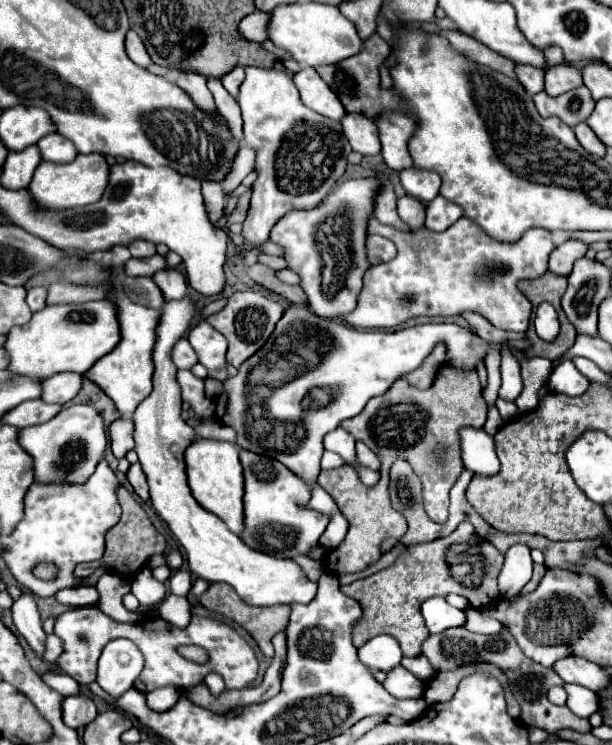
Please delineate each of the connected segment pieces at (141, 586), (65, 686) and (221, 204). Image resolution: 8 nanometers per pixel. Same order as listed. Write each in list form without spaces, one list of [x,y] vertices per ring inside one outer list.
[[[143,566],[133,578],[131,592],[137,596],[141,608],[151,608],[151,606],[157,606],[165,598],[167,588],[163,582],[153,578],[149,566]]]
[[[47,672],[47,674],[43,674],[43,680],[45,680],[53,690],[57,690],[57,692],[63,694],[63,696],[75,696],[75,694],[81,694],[79,684],[77,684],[73,678],[69,678],[67,674]]]
[[[203,180],[203,182],[201,182],[201,187],[209,219],[214,223],[224,214],[223,211],[226,206],[225,196],[218,182]]]

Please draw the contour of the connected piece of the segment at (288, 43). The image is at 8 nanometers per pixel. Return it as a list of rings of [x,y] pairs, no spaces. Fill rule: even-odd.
[[[307,2],[307,4],[283,4],[271,12],[269,38],[289,50],[297,62],[303,66],[321,66],[321,64],[337,64],[353,54],[359,54],[363,40],[357,36],[353,22],[349,22],[337,6]]]

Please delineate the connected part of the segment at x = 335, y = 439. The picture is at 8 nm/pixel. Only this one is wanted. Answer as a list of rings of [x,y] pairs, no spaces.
[[[337,428],[337,430],[329,432],[323,440],[323,446],[325,446],[325,450],[333,450],[333,452],[341,454],[347,460],[347,464],[359,468],[357,460],[355,460],[355,440],[343,428]]]

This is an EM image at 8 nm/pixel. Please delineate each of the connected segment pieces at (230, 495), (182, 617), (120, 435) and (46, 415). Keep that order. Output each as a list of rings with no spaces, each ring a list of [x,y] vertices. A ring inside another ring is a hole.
[[[199,438],[189,446],[189,452],[185,454],[187,462],[187,476],[189,486],[195,496],[195,500],[207,510],[219,516],[229,530],[235,534],[243,532],[243,468],[239,462],[239,450],[231,442],[219,442],[219,440],[205,440]]]
[[[167,596],[157,606],[157,612],[161,614],[161,618],[165,618],[171,624],[181,626],[181,628],[185,628],[189,624],[189,618],[191,618],[191,612],[185,610],[185,600],[179,600],[177,596]]]
[[[117,420],[117,422],[113,422],[111,426],[109,426],[109,438],[111,438],[111,450],[113,450],[113,454],[117,456],[117,458],[121,458],[121,456],[125,456],[125,452],[127,450],[121,450],[121,444],[123,444],[123,448],[133,448],[133,422],[129,420]],[[121,426],[125,426],[125,430],[121,430]],[[127,426],[129,426],[129,430],[127,430]]]
[[[41,398],[27,400],[27,402],[21,402],[17,408],[13,408],[9,414],[5,414],[1,422],[19,426],[19,428],[27,428],[27,426],[35,426],[35,424],[43,424],[51,420],[53,416],[59,414],[61,408],[63,408],[61,404],[47,404]]]

